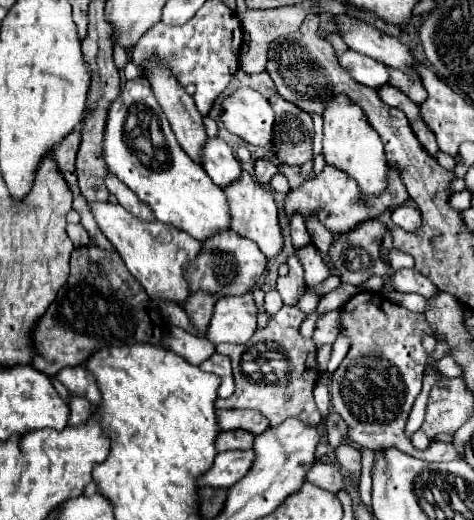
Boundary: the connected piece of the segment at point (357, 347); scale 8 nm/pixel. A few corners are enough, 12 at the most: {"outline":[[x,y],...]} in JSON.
{"outline":[[358,292],[342,306],[348,356],[332,406],[352,442],[396,446],[422,390],[434,330],[420,312]]}

